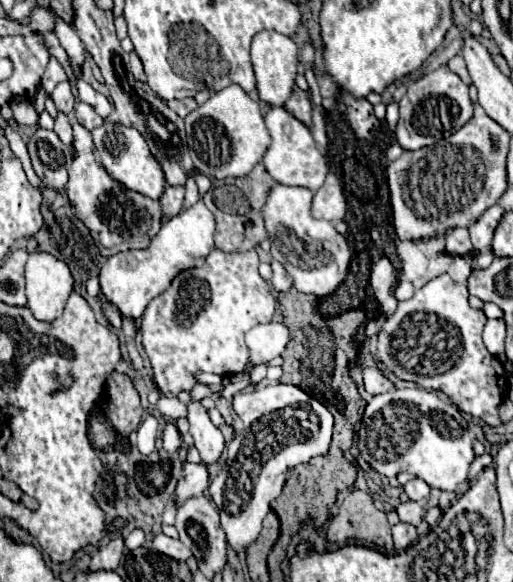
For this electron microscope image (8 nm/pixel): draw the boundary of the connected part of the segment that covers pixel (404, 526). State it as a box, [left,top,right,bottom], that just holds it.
[392,523,418,551]

